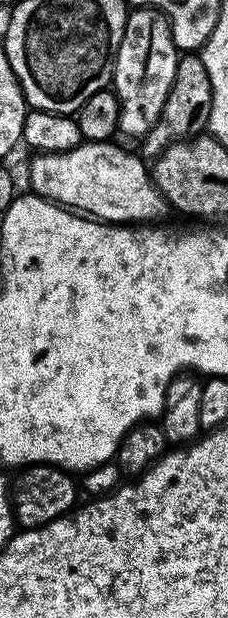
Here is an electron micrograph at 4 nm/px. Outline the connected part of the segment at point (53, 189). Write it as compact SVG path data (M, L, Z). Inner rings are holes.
M84 141L78 147L74 147L70 151L62 151L61 153L36 153L33 156L33 161L28 165L28 181L32 184L31 192L37 197L44 197L47 201L55 201L58 205L63 205L73 211L83 211L87 216L98 220L115 223L118 225L146 225L149 223L160 223L165 219L164 216L170 213L170 206L164 196L158 191L158 187L152 182L152 174L149 166L146 164L143 156L131 153L128 149L123 149L122 146L116 145L112 141Z

